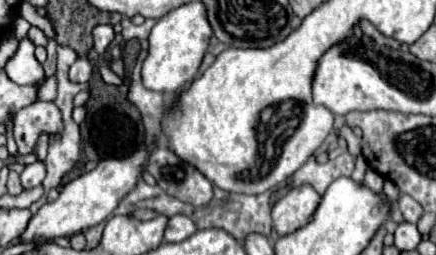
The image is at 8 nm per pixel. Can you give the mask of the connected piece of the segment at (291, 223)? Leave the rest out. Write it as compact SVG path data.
M309 184L295 186L285 196L281 196L271 210L273 228L277 234L285 236L307 224L319 206L319 200L321 196Z

